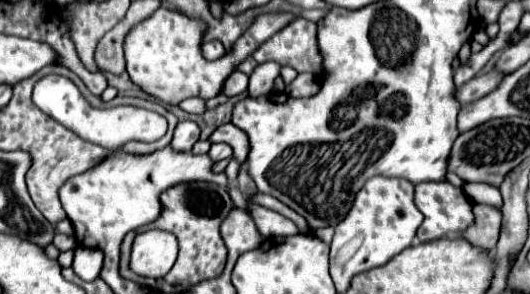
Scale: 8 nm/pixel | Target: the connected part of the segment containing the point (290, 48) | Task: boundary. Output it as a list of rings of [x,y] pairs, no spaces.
[[[294,19],[288,27],[284,27],[278,35],[272,35],[266,43],[262,43],[252,57],[258,63],[274,61],[278,65],[288,65],[298,73],[308,71],[314,75],[326,73],[322,55],[318,51],[318,25],[308,19]]]

